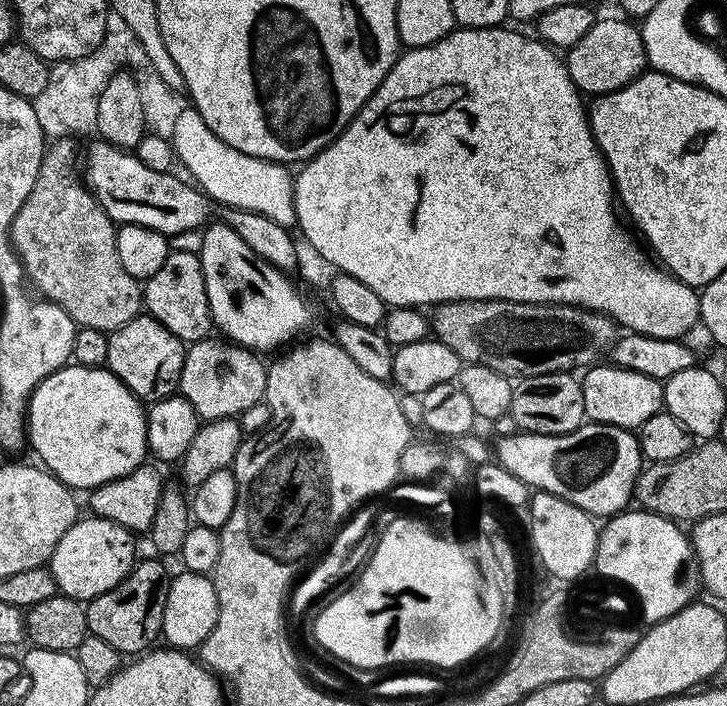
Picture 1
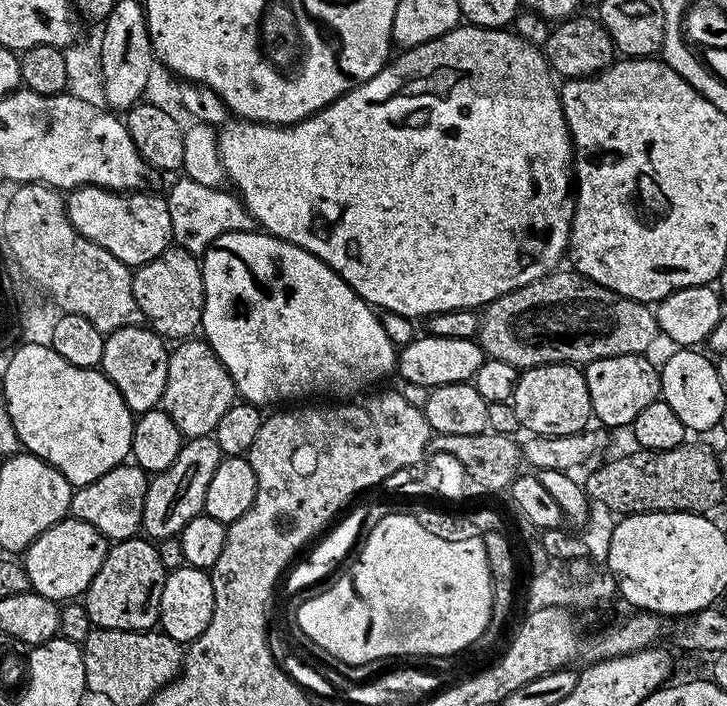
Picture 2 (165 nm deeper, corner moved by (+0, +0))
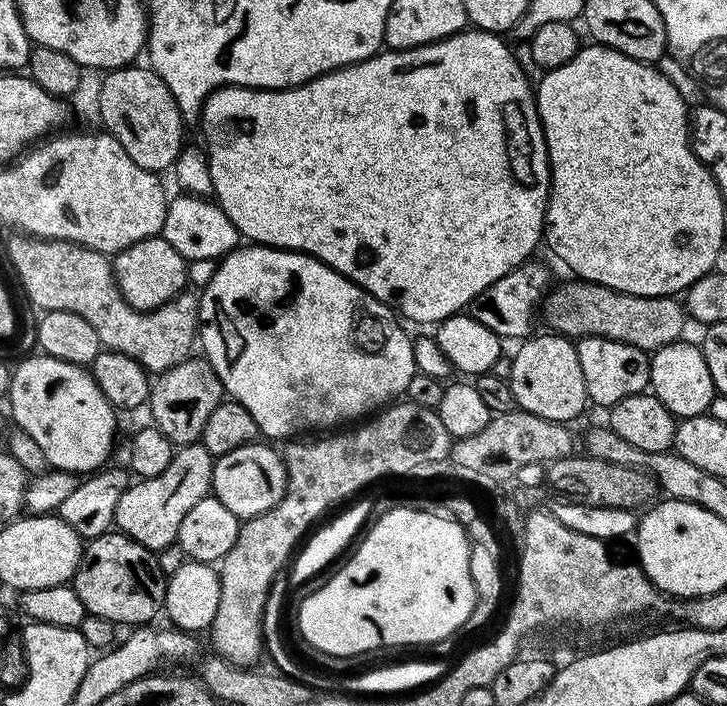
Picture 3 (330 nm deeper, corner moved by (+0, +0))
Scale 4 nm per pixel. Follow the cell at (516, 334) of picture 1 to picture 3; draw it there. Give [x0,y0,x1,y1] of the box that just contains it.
[542,278,686,354]

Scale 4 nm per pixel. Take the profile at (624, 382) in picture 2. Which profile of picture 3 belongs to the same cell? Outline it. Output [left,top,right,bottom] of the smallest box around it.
[575,336,652,410]

